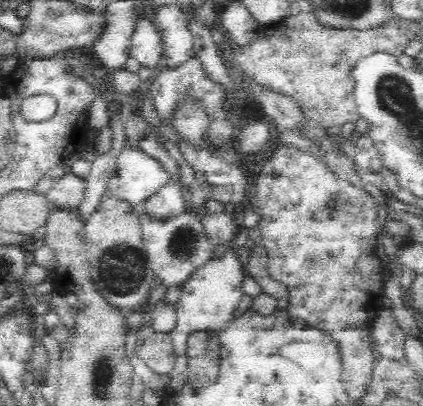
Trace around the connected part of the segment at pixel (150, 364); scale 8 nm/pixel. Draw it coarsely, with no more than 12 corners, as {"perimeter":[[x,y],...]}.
{"perimeter":[[153,331],[136,349],[156,375],[175,364],[168,332]]}

